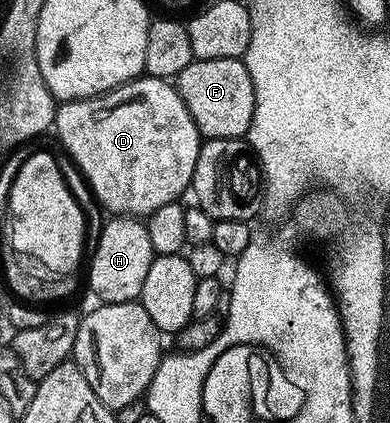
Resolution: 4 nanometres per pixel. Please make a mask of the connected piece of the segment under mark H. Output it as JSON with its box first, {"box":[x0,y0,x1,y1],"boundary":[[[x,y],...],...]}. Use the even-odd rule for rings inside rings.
{"box":[89,216,156,303],"boundary":[[[114,216],[102,226],[94,255],[89,255],[90,290],[98,297],[99,303],[132,302],[141,299],[144,279],[148,268],[156,257],[152,242],[148,240],[145,221],[134,216]]]}

